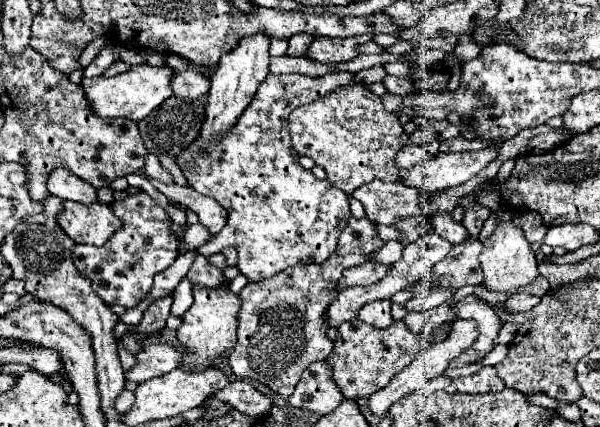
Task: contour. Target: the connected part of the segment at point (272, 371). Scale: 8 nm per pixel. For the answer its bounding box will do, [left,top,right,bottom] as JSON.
[230,219,384,397]

